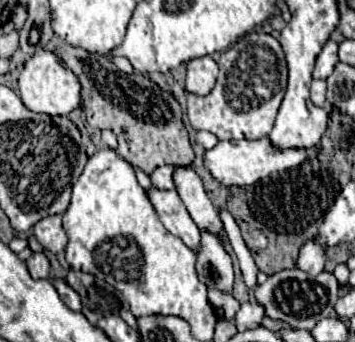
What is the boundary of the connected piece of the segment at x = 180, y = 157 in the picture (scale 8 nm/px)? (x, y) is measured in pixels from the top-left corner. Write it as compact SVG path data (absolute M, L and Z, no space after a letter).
M64 46L60 58L82 82L82 104L88 124L98 130L110 128L118 138L116 152L122 158L146 174L152 174L164 164L192 166L196 154L182 122L180 102L170 92L164 92L140 72L130 76L120 72L116 64L102 54L90 54L82 48Z

